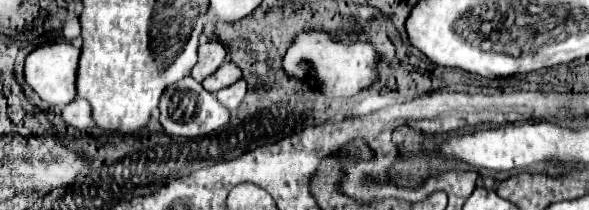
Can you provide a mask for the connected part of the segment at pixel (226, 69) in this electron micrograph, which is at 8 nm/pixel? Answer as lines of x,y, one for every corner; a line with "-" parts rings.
222,63
210,77
206,77
202,81
202,85
204,85
204,89
212,89
212,93
216,93
216,91
232,85
232,81
238,81
240,77
242,77
242,71
238,65

